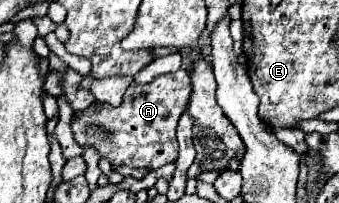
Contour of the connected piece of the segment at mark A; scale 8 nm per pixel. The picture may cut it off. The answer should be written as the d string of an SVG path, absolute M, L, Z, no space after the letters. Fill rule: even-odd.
M178 70L172 74L158 76L150 84L130 84L130 88L124 94L124 100L118 108L110 104L94 102L88 110L76 112L76 118L72 120L72 132L80 146L94 146L100 156L106 156L112 166L124 164L130 168L160 168L164 164L176 162L178 158L178 142L176 142L176 126L178 120L190 100L192 84L186 70ZM92 124L98 128L102 126L110 132L110 136L104 139L92 139L86 135L86 129Z

